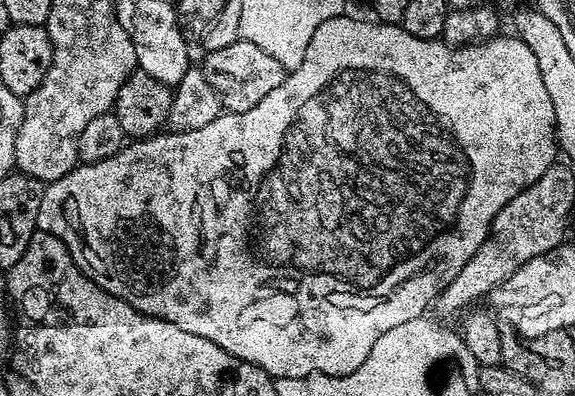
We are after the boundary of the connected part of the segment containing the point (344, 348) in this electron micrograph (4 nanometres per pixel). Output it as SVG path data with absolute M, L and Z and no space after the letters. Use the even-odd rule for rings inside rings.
M341 16L326 20L326 24L322 28L318 28L318 32L314 36L310 36L308 58L302 60L302 64L298 68L288 72L284 82L279 84L274 92L270 92L268 99L272 101L272 162L268 165L268 170L262 171L260 178L256 178L256 187L252 190L253 199L248 204L247 224L240 222L240 206L224 206L224 222L208 222L208 214L216 214L216 198L208 198L208 134L157 132L150 138L129 141L117 154L110 156L106 160L78 164L66 176L47 183L42 196L42 208L38 208L37 227L43 233L52 234L58 240L62 240L62 244L66 244L70 256L76 261L76 267L106 292L118 296L123 302L128 302L138 312L149 314L152 318L161 318L170 324L178 324L178 328L183 328L186 332L194 332L194 336L202 336L206 340L218 344L228 354L233 354L244 362L254 364L260 370L267 372L274 380L277 378L301 378L302 376L322 373L337 378L339 374L349 374L358 368L362 368L366 356L370 356L370 348L374 344L378 344L376 334L382 334L384 326L390 327L384 314L374 316L374 298L382 288L382 280L387 281L388 284L398 282L398 276L404 276L402 274L402 266L407 261L413 262L416 260L416 270L408 270L408 278L430 278L434 284L448 286L452 276L462 272L462 268L466 268L468 258L474 256L474 252L478 252L478 248L482 248L482 244L492 227L494 216L498 216L498 212L502 208L506 208L506 204L510 200L514 200L514 196L518 196L518 192L522 192L530 184L534 184L534 180L538 180L538 176L542 176L542 172L546 172L554 165L557 161L556 156L558 157L558 145L554 106L550 102L549 93L546 92L545 81L542 80L542 72L539 71L537 57L534 56L534 53L519 37L500 38L501 36L493 36L466 46L450 48L448 43L443 40L434 38L422 40L418 36L410 36L410 32L406 32L403 25L400 24L385 24L379 20L363 22L360 18L348 17ZM342 288L346 292L351 292L354 296L346 296L346 300L344 300L344 304L342 304L342 308L338 312L336 310L336 300L342 296Z

